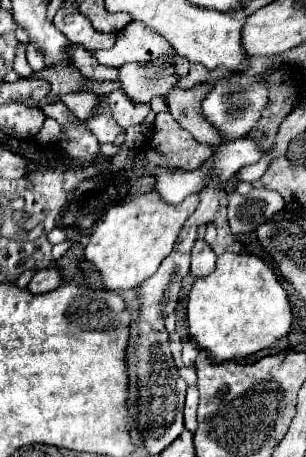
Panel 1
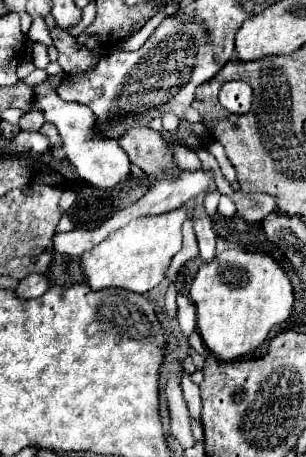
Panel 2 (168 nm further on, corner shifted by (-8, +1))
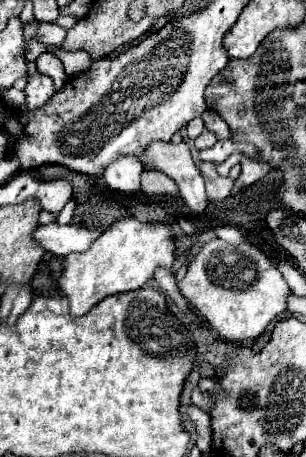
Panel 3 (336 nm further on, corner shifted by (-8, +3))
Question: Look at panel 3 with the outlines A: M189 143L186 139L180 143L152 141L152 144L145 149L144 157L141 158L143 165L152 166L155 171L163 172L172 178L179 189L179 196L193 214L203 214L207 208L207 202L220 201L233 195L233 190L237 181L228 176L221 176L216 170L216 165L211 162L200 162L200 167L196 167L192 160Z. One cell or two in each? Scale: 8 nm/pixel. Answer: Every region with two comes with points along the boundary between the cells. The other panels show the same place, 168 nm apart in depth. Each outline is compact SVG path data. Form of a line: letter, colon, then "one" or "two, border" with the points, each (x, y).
A: two, border (199, 168), (199, 173), (204, 180), (204, 190), (208, 201)

